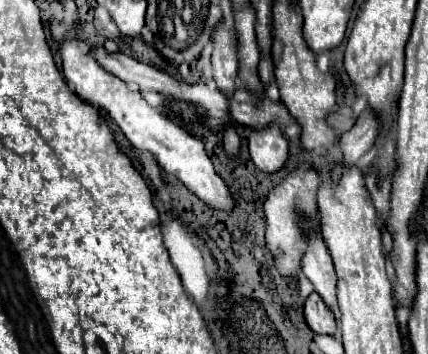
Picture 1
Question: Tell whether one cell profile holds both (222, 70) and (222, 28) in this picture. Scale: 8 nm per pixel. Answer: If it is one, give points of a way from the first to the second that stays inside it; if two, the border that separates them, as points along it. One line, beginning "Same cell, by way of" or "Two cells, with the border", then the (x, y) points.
Same cell, by way of (218, 67)

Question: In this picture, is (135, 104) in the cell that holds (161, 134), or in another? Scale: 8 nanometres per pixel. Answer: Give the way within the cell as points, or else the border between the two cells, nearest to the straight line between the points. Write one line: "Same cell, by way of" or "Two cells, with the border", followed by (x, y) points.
Same cell, by way of (146, 119)

